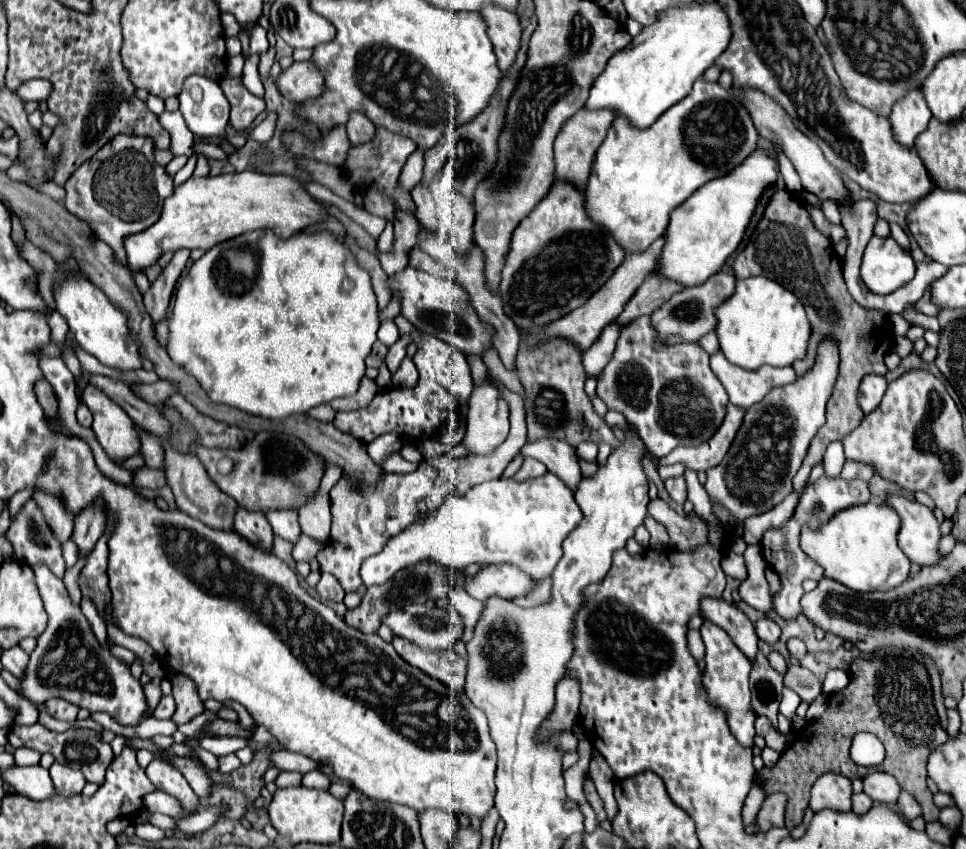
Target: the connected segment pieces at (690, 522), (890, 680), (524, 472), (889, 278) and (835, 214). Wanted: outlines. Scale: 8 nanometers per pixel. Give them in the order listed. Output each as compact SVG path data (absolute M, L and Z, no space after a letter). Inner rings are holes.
M656 498L648 504L648 514L662 522L662 526L668 530L672 548L680 552L694 550L706 542L706 524L698 518L690 516L678 516L664 500Z
M880 658L874 660L854 660L852 668L850 668L850 684L840 692L840 694L832 694L828 698L828 708L826 712L818 718L808 722L808 728L804 726L802 730L796 732L794 736L794 744L790 748L786 748L786 752L782 752L778 764L774 768L766 768L756 774L756 778L764 780L764 790L766 794L774 794L774 792L784 792L788 796L788 804L786 804L786 828L794 830L796 826L802 824L802 816L804 810L808 808L808 800L810 800L810 788L812 784L826 772L834 772L834 774L842 774L846 778L864 778L868 772L888 772L894 778L898 778L898 784L902 790L910 792L918 804L922 806L922 816L926 822L938 820L938 808L932 802L932 792L926 786L926 758L928 752L940 744L944 744L948 738L946 730L940 728L934 704L932 704L932 688L930 688L930 680L924 668L920 668L916 662L906 660L906 658L884 658L884 662L880 662ZM856 732L870 732L876 738L880 738L880 742L886 748L886 760L880 766L874 768L862 768L858 764L854 764L848 756L848 748L852 742L852 736Z
M526 456L522 468L520 468L512 478L514 478L516 482L524 482L524 480L528 480L528 478L536 478L536 476L542 476L542 474L546 474L546 472L548 472L548 468L546 468L542 462Z
M872 236L864 258L860 276L864 284L876 294L888 294L904 286L914 278L916 264L912 254L904 250L892 236L880 238Z
M824 200L822 202L822 210L824 216L828 218L828 222L832 224L840 224L840 213L837 204L832 200Z

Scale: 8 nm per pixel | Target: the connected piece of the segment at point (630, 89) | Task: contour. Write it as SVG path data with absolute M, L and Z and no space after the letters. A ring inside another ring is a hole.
M718 2L694 4L694 8L666 10L652 26L646 26L630 46L616 52L604 72L594 80L586 110L612 110L636 128L648 128L662 112L690 94L694 80L714 64L730 42L728 16Z

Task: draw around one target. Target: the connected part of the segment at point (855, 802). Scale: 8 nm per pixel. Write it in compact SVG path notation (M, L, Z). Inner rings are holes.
M864 792L852 796L852 810L854 810L856 814L864 814L866 810L870 810L870 806L872 806L872 800L870 800Z

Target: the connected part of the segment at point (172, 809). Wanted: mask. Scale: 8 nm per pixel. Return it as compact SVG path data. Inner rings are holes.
M154 790L154 792L146 794L146 796L142 796L142 806L144 806L146 810L150 810L150 812L168 814L168 816L172 816L172 818L176 818L176 820L184 816L180 804L178 804L174 798L170 798L166 792L160 792L160 790Z

